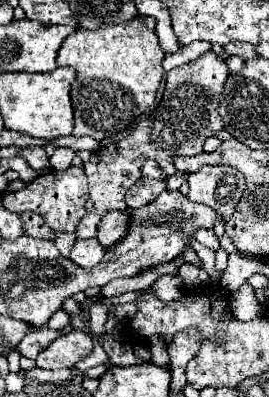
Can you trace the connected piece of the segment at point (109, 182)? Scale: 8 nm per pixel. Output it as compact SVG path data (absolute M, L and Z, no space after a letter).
M205 53L187 65L167 71L167 85L161 103L149 115L145 115L127 137L117 143L105 145L85 163L93 209L81 219L81 223L77 223L77 239L95 237L99 219L105 213L127 209L125 193L141 177L139 165L143 165L145 159L171 161L177 155L203 153L203 141L223 129L223 121L217 107L219 99L223 97L223 87L227 79L229 67L225 59L217 57L215 53Z

